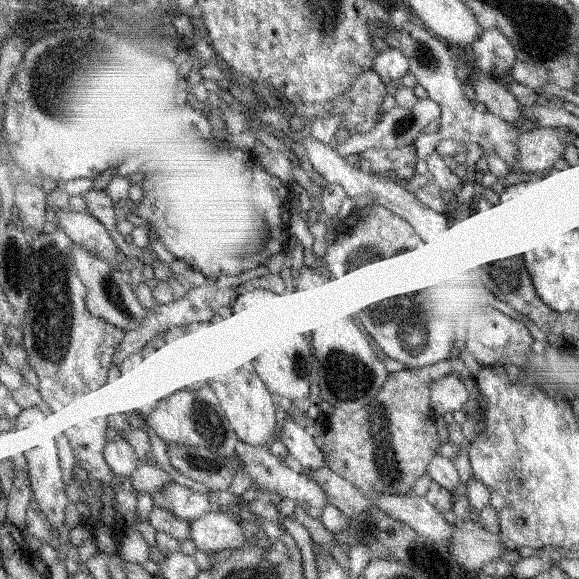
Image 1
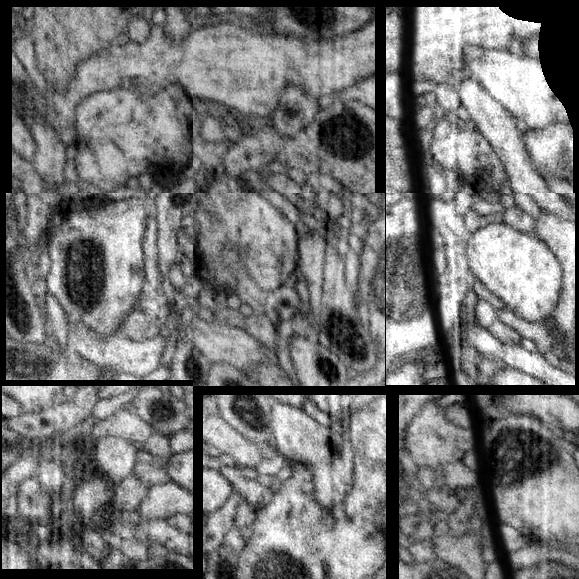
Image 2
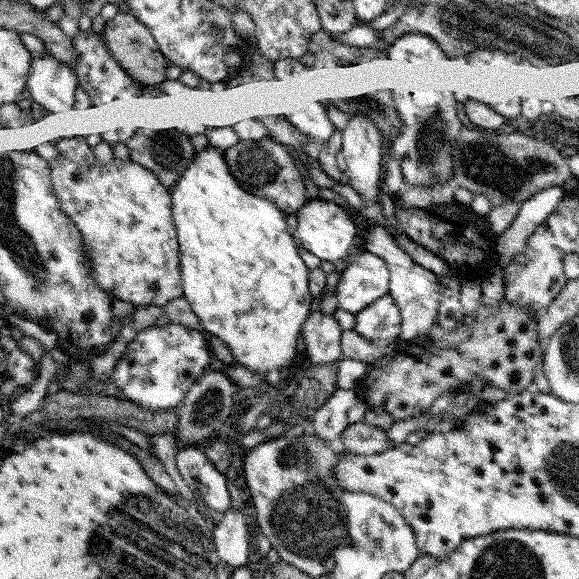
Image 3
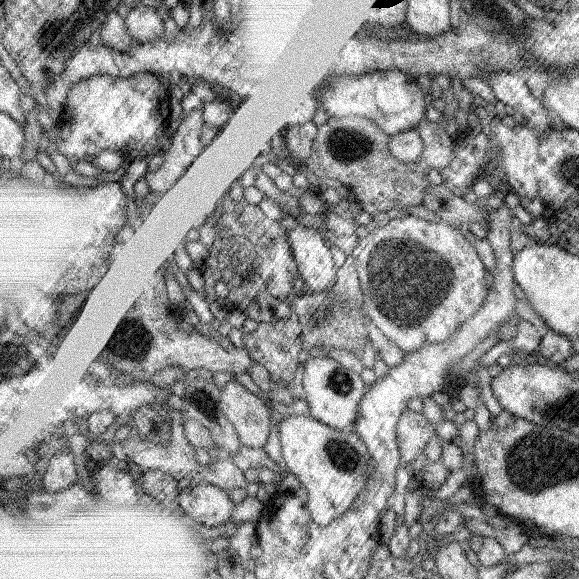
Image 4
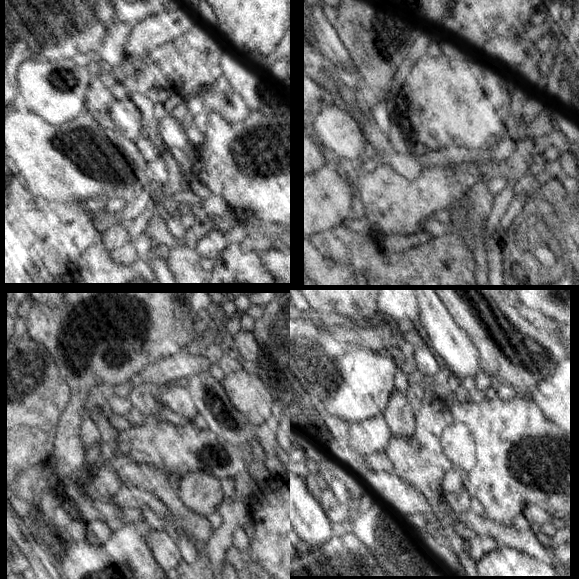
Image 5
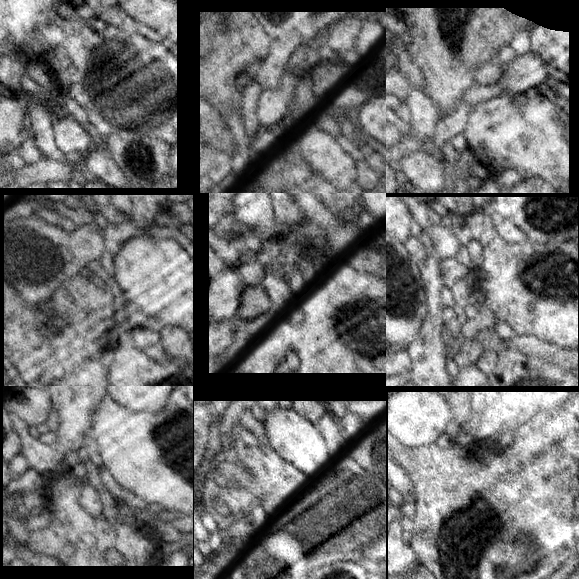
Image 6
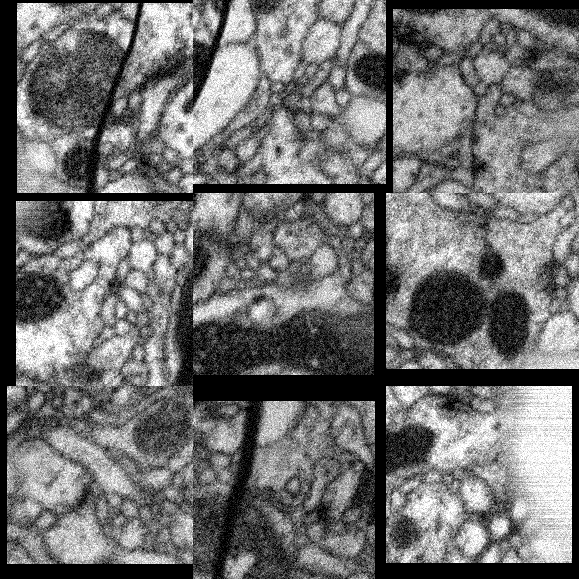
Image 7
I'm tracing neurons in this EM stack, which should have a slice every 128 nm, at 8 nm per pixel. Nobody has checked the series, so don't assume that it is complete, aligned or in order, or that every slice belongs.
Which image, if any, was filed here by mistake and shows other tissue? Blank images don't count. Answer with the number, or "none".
3

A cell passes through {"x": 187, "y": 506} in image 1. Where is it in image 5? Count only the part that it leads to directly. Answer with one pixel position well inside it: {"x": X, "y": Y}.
{"x": 201, "y": 492}

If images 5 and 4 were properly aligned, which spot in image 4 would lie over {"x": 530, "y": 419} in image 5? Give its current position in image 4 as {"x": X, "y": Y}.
{"x": 569, "y": 135}

